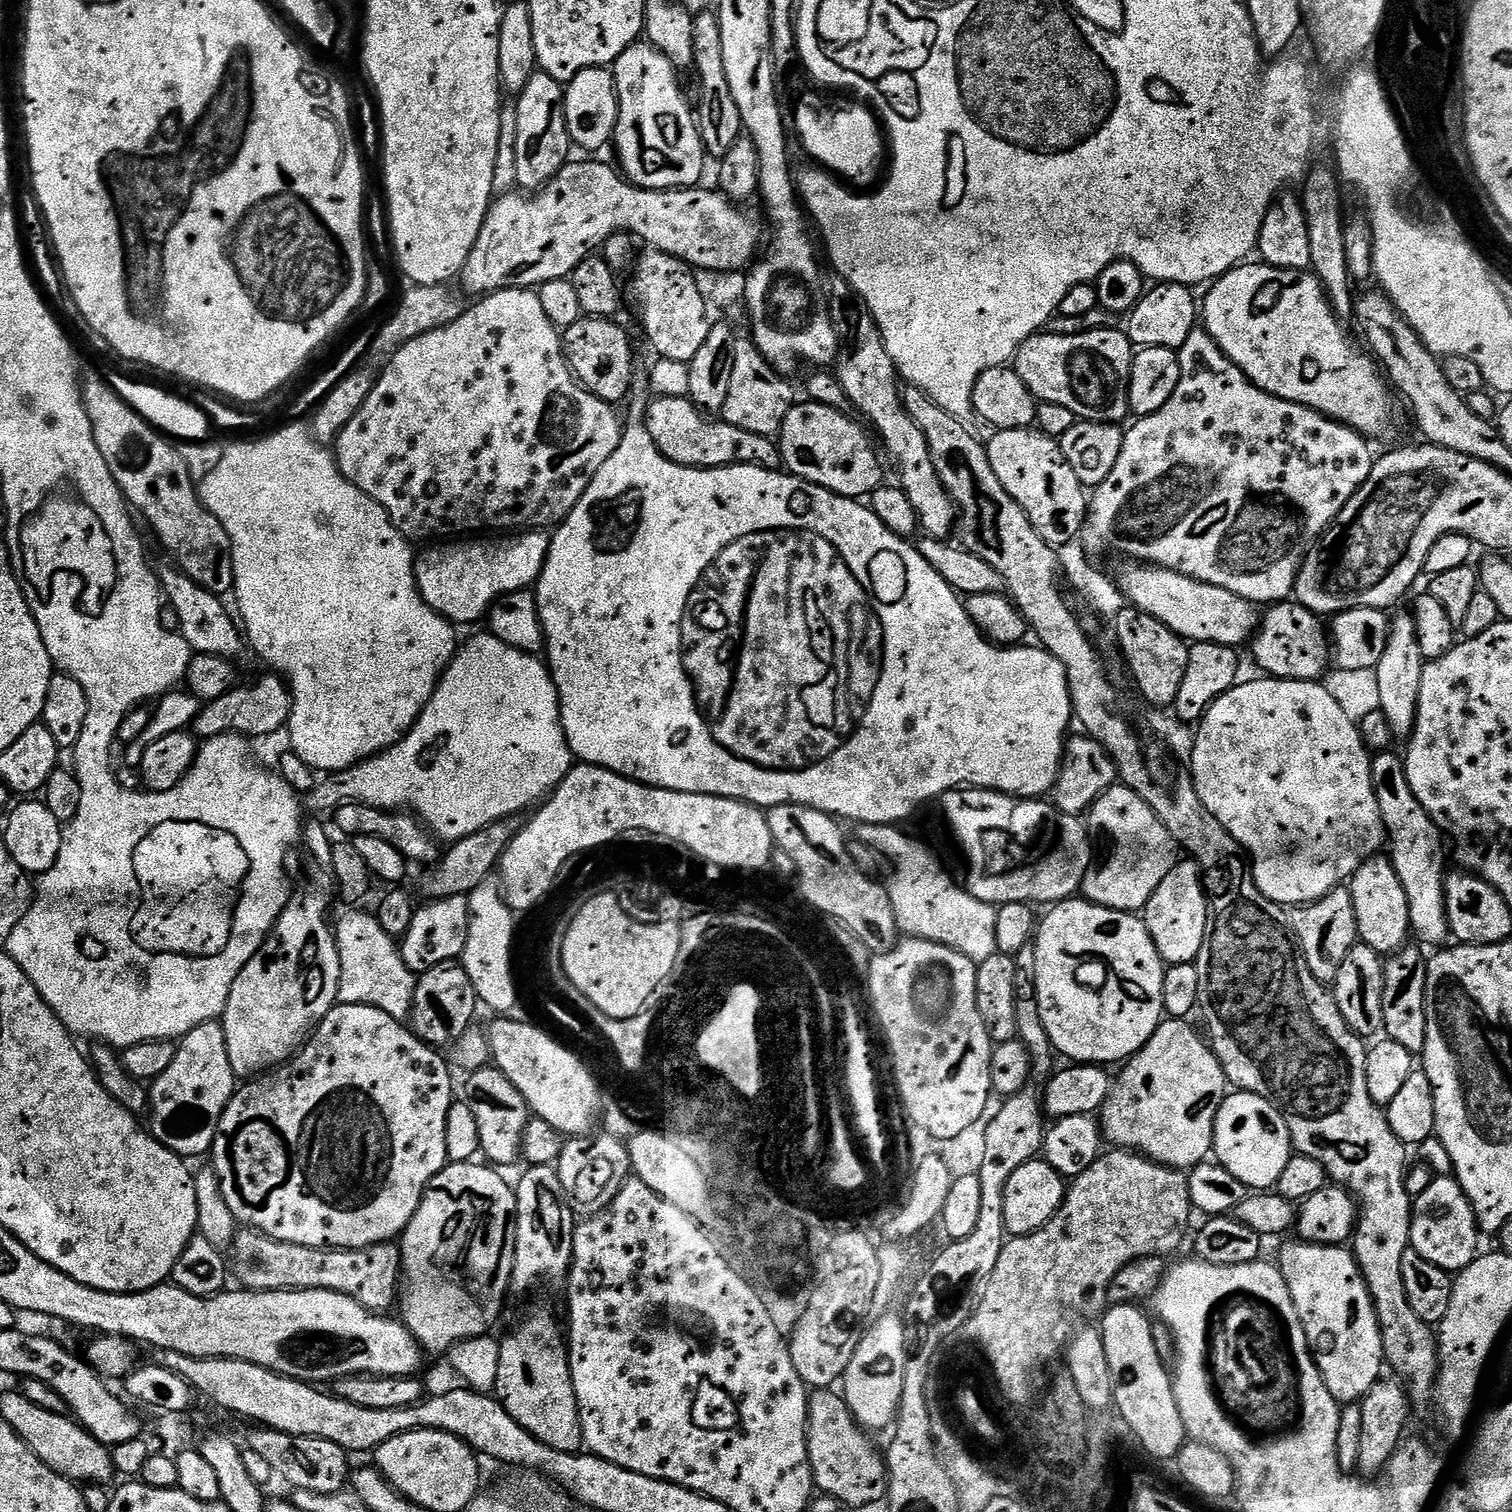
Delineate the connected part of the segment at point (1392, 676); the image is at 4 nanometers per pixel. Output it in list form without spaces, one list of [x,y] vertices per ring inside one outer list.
[[[1404,614],[1391,621],[1388,630],[1388,641],[1382,658],[1375,669],[1379,685],[1379,712],[1386,714],[1386,722],[1390,722],[1393,737],[1411,737],[1416,728],[1416,711],[1418,710],[1418,690],[1422,686],[1422,670],[1426,661],[1418,646],[1416,622],[1411,615]]]

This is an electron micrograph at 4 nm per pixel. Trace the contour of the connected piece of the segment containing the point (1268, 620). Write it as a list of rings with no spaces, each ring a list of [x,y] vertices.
[[[1277,602],[1265,612],[1268,613],[1263,613],[1250,641],[1252,656],[1264,671],[1261,673],[1277,680],[1319,681],[1330,668],[1330,638],[1325,621],[1306,606],[1292,602]]]

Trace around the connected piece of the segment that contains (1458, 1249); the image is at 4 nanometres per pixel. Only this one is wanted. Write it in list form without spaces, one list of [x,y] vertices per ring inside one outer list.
[[[1437,1176],[1429,1181],[1421,1190],[1420,1197],[1415,1197],[1412,1205],[1410,1246],[1418,1254],[1422,1254],[1426,1262],[1434,1262],[1434,1266],[1446,1270],[1449,1274],[1459,1274],[1466,1266],[1474,1263],[1481,1251],[1480,1226],[1470,1206],[1470,1198],[1466,1198],[1462,1186],[1455,1178]]]

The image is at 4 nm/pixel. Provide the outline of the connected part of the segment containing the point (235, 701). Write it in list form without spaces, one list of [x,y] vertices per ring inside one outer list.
[[[268,674],[252,686],[238,686],[222,698],[205,703],[199,715],[190,725],[190,730],[197,739],[207,740],[212,736],[228,733],[252,736],[268,736],[280,731],[287,725],[292,710],[292,696],[287,683],[276,674]]]

